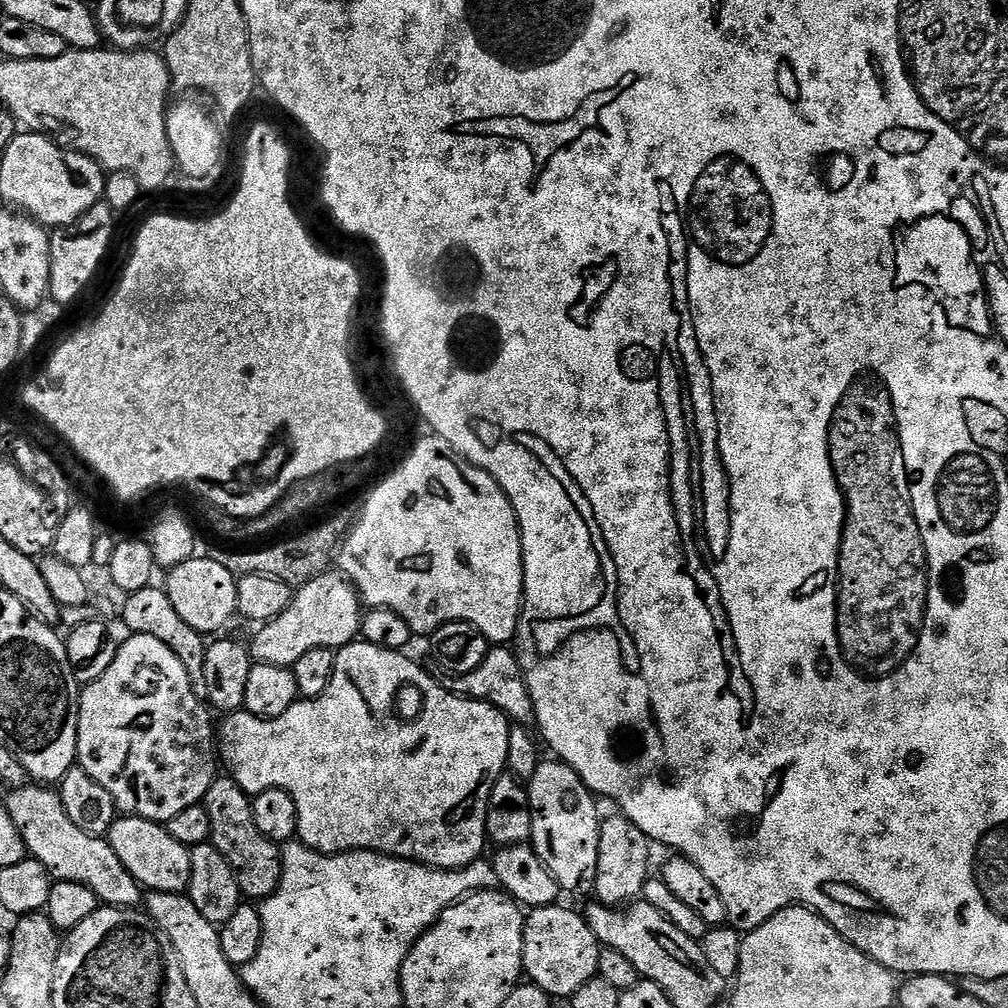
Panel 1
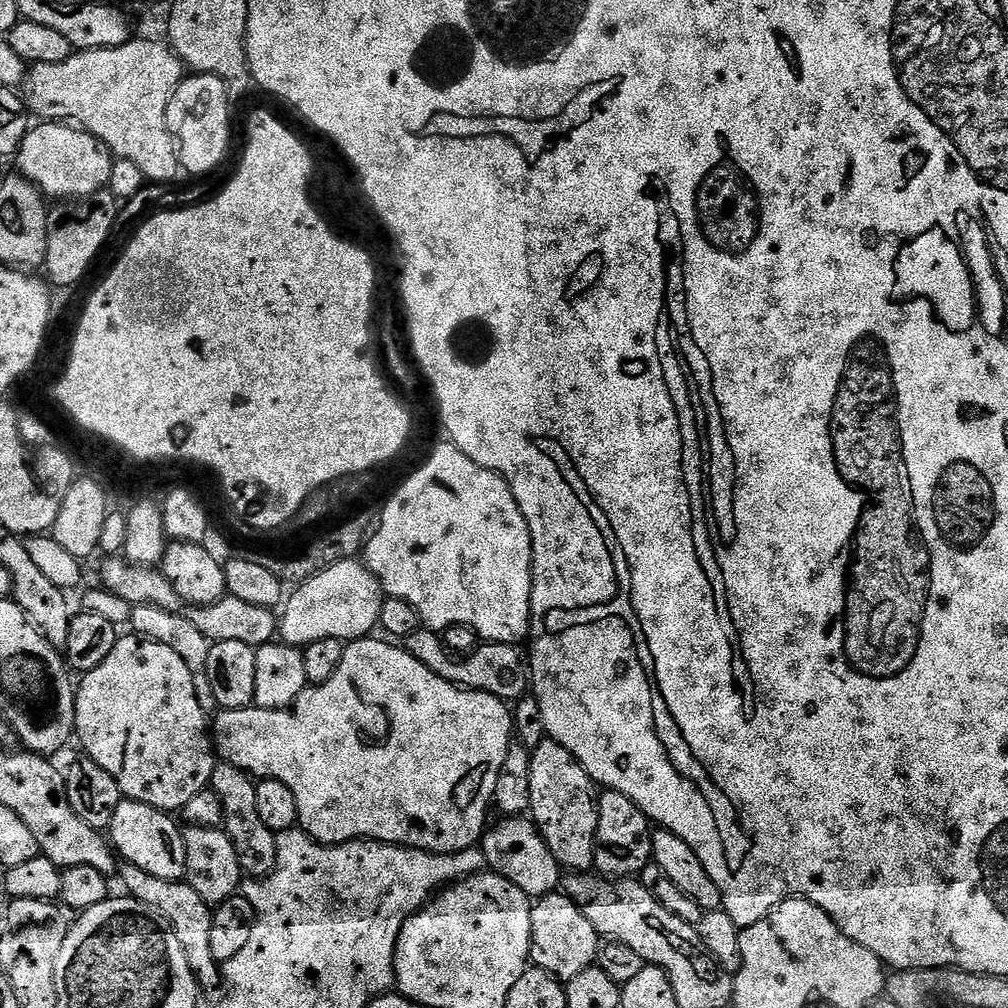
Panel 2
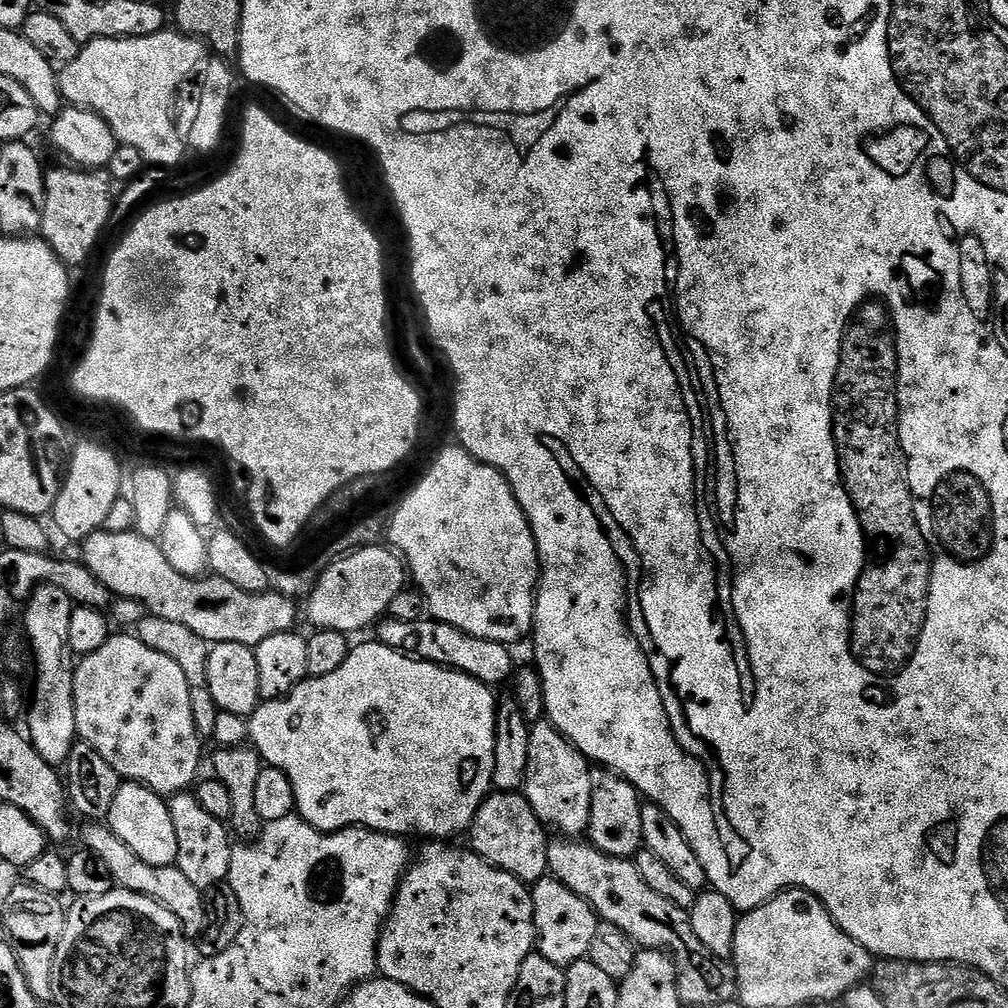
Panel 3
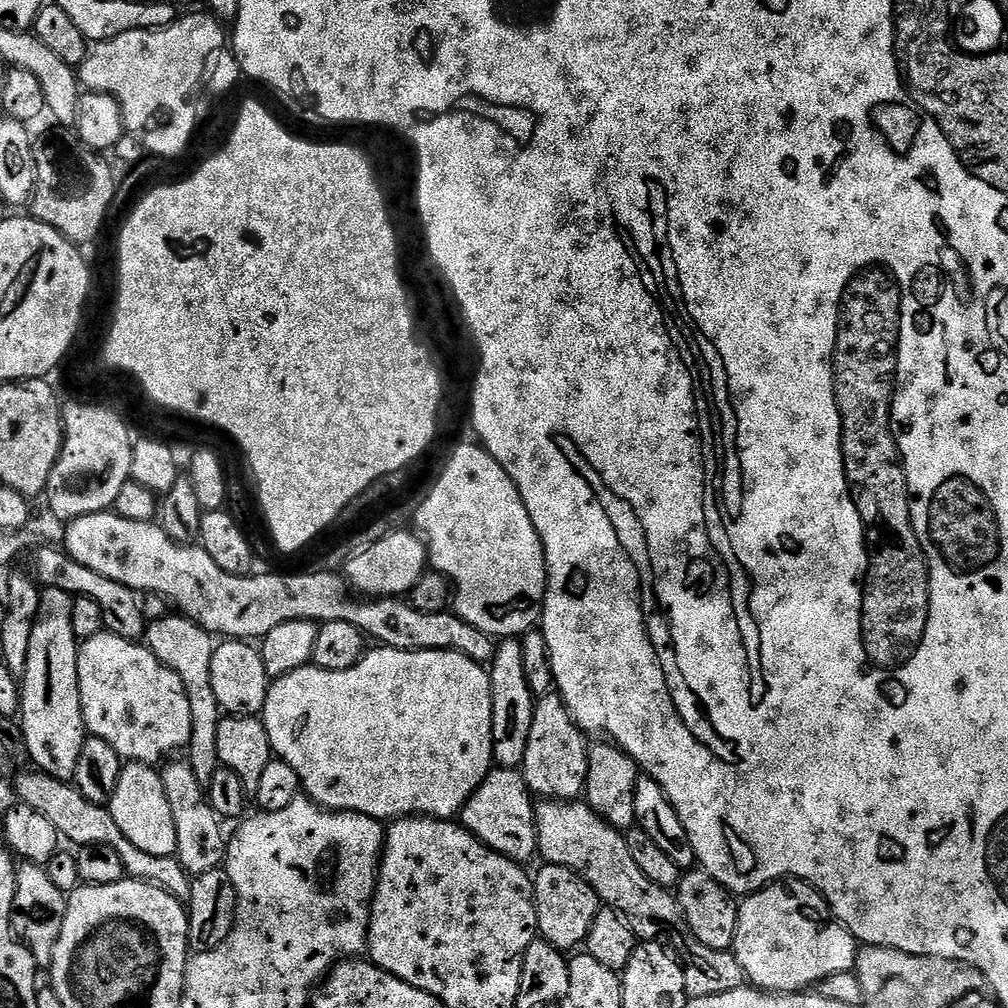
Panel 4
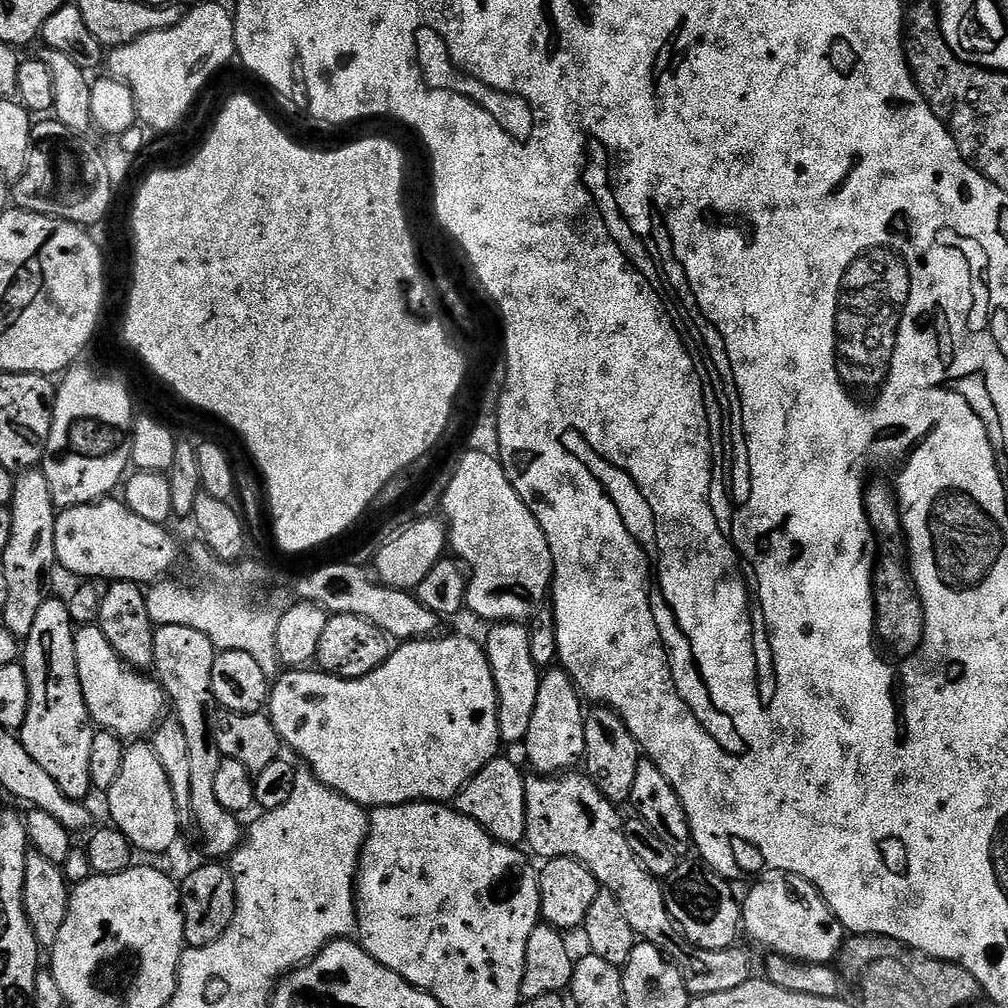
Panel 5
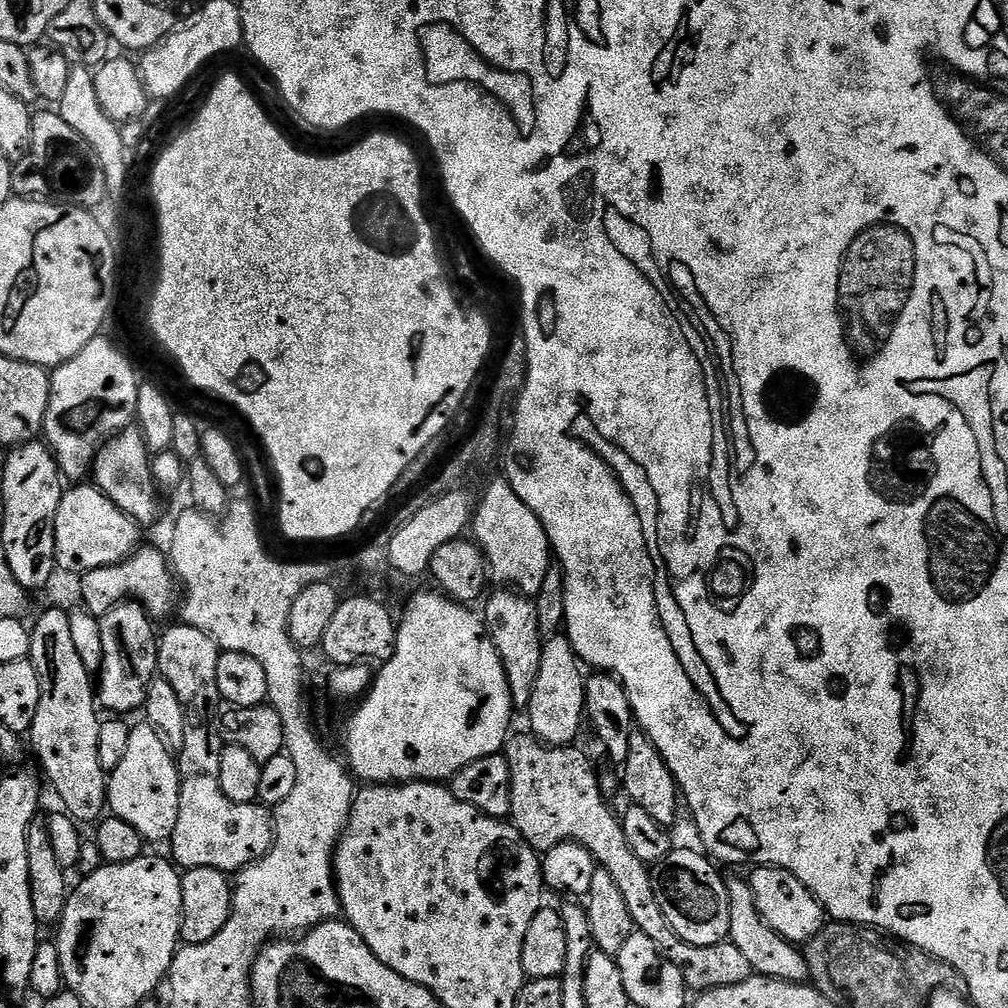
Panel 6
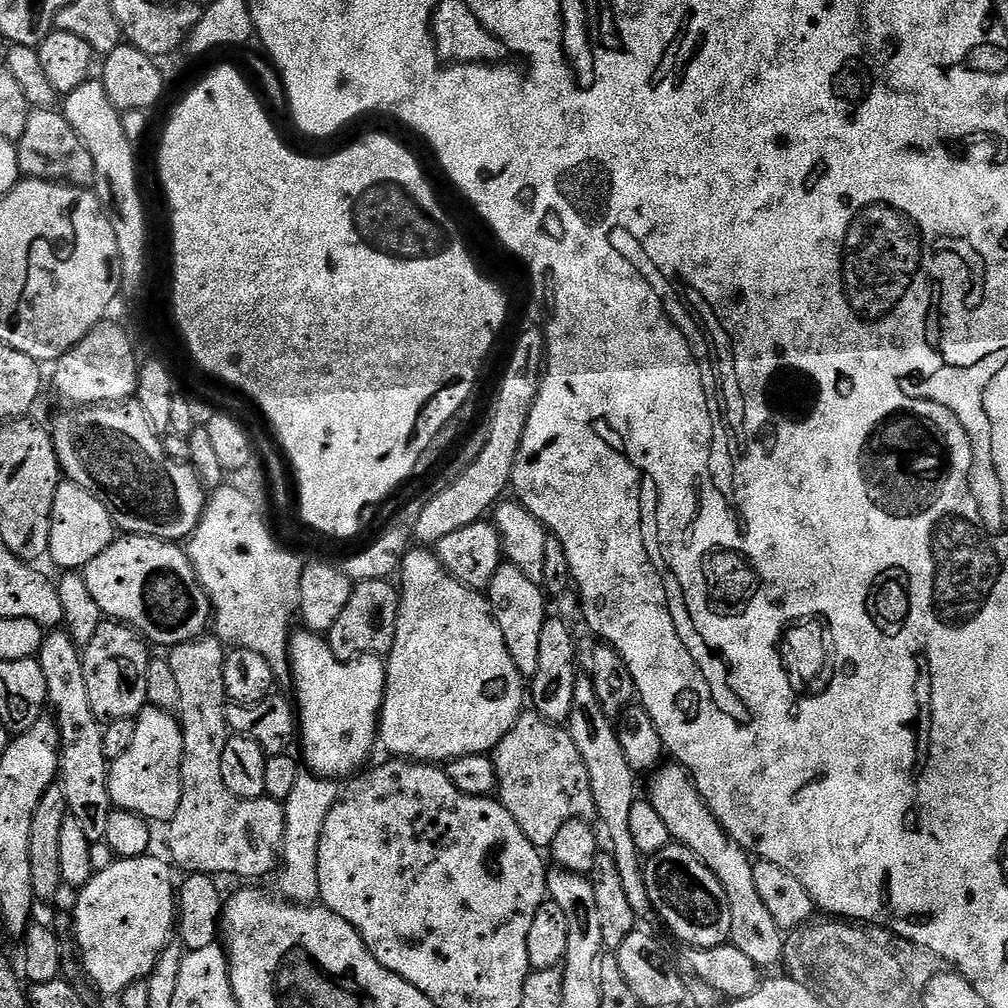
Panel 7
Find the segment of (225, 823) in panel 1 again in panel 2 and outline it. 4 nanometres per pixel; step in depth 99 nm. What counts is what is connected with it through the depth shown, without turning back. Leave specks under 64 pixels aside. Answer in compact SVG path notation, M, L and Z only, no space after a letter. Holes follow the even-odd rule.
M217 763L210 791L218 794L222 802L224 822L222 831L228 835L230 842L234 842L234 850L238 854L240 871L248 878L263 878L271 874L278 858L276 845L277 833L270 830L270 826L262 823L258 818L258 805L256 805L257 781L233 764Z

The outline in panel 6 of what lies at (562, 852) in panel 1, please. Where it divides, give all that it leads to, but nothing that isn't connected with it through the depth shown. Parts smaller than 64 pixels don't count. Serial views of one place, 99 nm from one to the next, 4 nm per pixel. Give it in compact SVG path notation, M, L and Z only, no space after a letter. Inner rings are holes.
M557 634L547 637L542 646L542 666L538 666L538 682L534 682L534 694L530 698L526 715L532 723L531 735L550 744L553 748L563 748L577 743L576 735L580 727L585 727L584 681L585 669L576 657L576 651L567 635Z

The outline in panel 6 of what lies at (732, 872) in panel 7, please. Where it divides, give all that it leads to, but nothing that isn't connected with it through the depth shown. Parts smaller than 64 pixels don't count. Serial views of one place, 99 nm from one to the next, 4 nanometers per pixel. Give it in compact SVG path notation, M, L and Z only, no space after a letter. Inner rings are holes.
M747 879L727 881L730 898L730 930L728 940L738 946L739 952L750 962L753 973L791 984L802 984L809 979L808 963L803 951L786 938L782 938L770 925L760 919L760 911L754 902L752 885Z

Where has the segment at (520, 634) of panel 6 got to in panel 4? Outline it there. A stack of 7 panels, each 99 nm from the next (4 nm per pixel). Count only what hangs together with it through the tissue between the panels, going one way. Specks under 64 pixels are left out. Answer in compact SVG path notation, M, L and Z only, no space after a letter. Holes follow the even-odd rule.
M508 638L497 643L496 657L488 668L490 690L492 691L492 758L501 768L519 769L526 758L526 746L530 746L530 725L534 722L536 700L530 686L526 683L526 669L522 662L520 640Z

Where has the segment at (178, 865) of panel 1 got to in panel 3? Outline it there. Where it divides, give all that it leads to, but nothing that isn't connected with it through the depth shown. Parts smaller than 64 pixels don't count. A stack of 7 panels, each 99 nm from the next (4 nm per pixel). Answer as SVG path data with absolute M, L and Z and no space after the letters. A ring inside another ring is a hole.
M121 783L118 794L114 794L114 803L106 821L108 827L150 866L170 866L178 858L178 838L174 834L174 822L170 818L168 800L160 793L150 790L144 784Z

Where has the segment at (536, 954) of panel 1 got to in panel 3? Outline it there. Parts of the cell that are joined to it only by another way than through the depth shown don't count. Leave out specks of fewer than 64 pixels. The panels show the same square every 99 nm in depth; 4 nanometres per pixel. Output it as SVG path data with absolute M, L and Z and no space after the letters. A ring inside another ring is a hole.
M543 876L537 884L531 885L532 905L538 951L560 968L585 959L591 953L592 943L602 924L596 911L574 890L570 890L555 876Z

